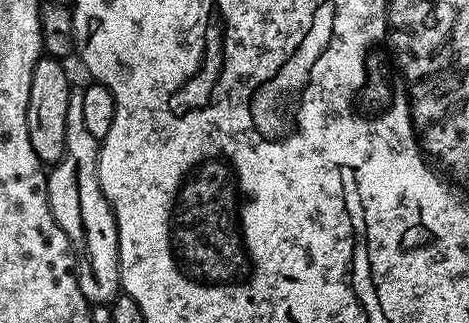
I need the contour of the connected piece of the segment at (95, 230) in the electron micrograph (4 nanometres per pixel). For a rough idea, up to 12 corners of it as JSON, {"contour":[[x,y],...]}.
{"contour":[[70,90],[65,156],[49,204],[93,305],[121,291],[113,206],[97,176],[99,141]]}

